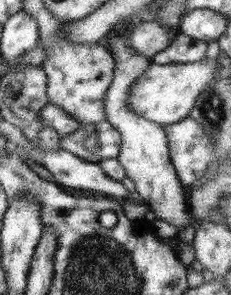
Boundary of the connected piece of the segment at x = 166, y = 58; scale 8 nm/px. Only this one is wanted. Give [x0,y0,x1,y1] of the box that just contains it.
[151,31,207,65]

